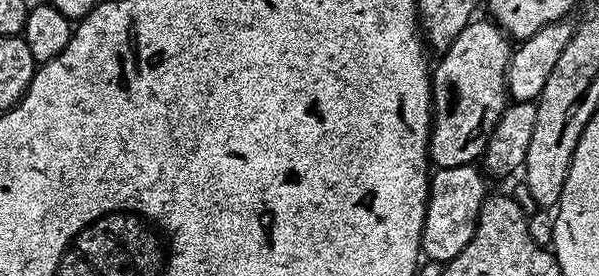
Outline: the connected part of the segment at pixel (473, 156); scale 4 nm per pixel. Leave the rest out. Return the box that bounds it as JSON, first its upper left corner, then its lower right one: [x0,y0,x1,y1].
[427,20,513,168]

